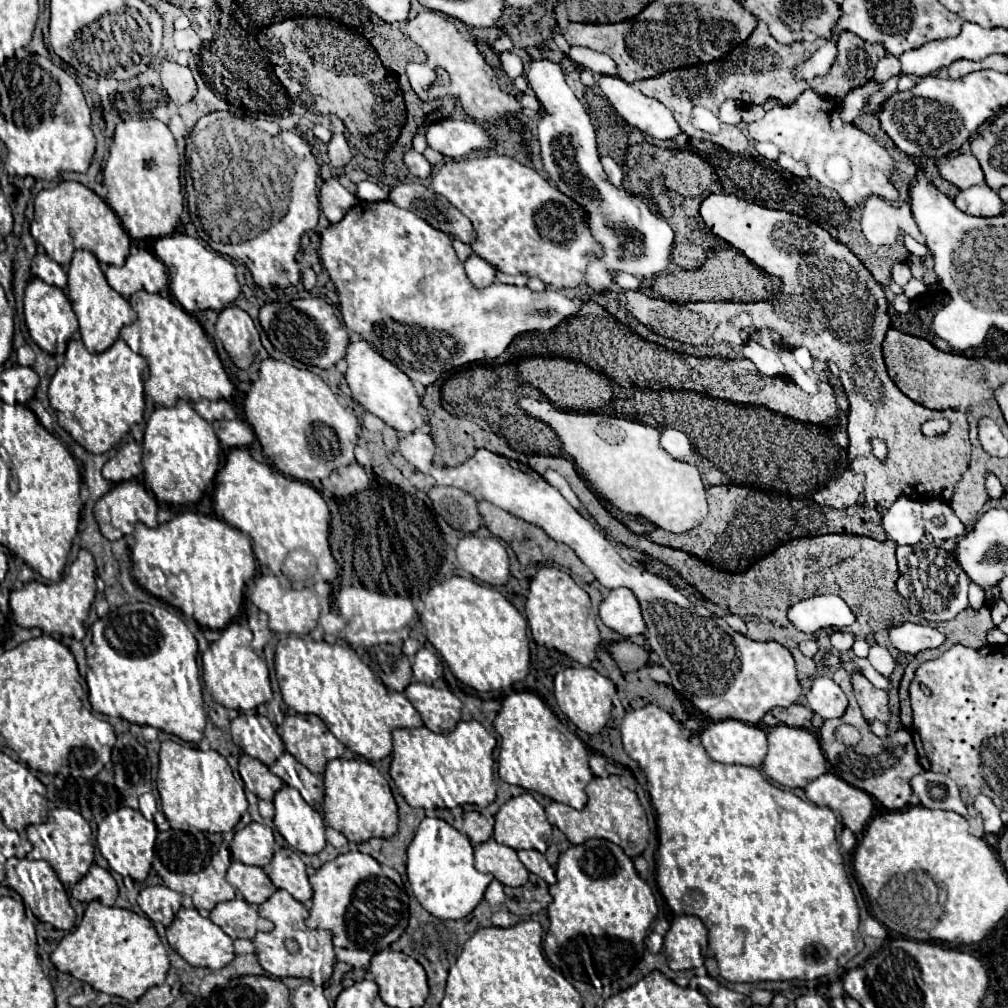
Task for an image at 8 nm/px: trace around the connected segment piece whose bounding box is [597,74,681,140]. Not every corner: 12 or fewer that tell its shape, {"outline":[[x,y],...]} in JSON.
{"outline":[[603,74],[597,86],[627,124],[655,140],[681,132],[659,100]]}

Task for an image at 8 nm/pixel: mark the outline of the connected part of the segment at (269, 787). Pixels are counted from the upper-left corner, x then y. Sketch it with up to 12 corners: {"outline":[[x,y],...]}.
{"outline":[[247,754],[239,758],[245,790],[273,800],[283,786],[263,762]]}

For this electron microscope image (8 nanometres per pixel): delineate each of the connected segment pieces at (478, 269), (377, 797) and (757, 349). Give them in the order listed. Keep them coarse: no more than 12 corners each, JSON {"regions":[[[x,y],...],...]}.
{"regions":[[[469,256],[465,272],[481,290],[493,284],[495,268],[479,256]],[[337,758],[323,775],[326,828],[349,842],[391,838],[389,782],[367,760]],[[747,340],[741,354],[761,374],[783,376],[779,356],[757,342]]]}

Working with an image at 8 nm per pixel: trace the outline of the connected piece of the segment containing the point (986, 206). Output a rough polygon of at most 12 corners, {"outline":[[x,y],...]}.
{"outline":[[987,186],[955,196],[955,206],[971,216],[999,216],[1001,198]]}

